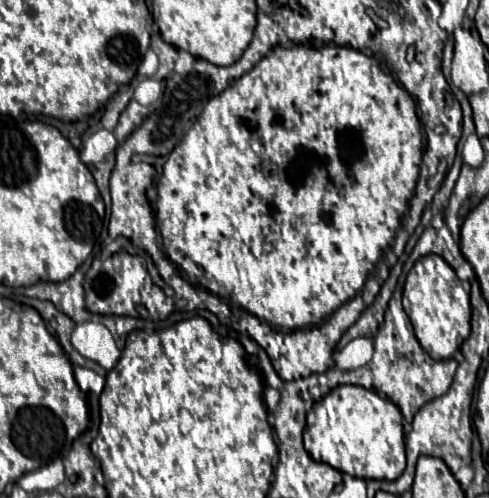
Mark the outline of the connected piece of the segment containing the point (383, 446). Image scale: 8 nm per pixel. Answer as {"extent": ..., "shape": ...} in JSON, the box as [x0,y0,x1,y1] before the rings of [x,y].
{"extent":[303,384,405,480],"shape":[[[341,384],[313,404],[303,432],[307,452],[335,470],[365,480],[395,480],[405,470],[403,416],[397,404],[363,386]]]}

